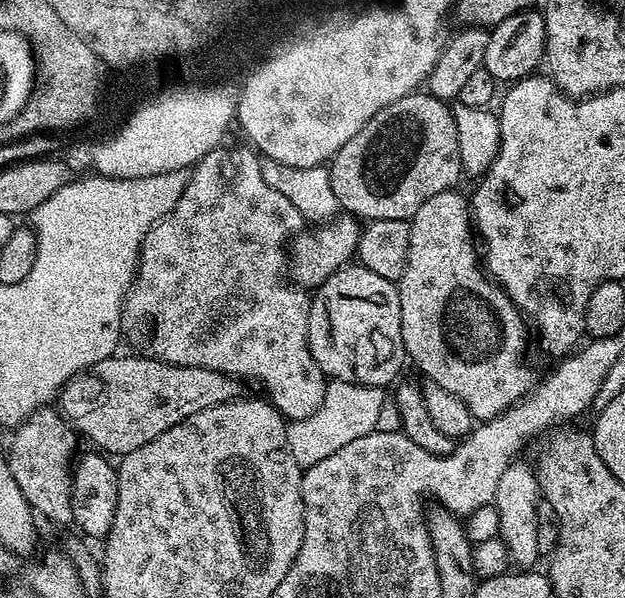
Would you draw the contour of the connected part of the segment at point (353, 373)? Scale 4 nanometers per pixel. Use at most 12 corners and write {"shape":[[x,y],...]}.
{"shape":[[359,265],[315,288],[310,353],[387,388],[406,364],[400,288]]}

